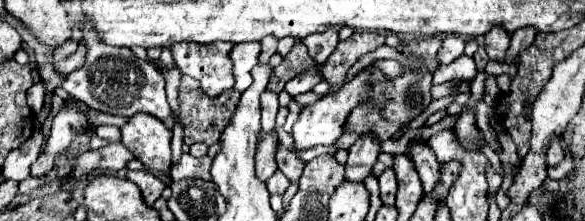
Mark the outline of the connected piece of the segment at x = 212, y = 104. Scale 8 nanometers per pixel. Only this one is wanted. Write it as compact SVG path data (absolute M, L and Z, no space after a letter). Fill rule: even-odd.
M182 76L182 84L178 88L178 122L184 128L184 142L190 146L194 142L204 142L206 146L212 146L218 142L220 132L228 124L228 112L234 112L241 97L240 92L230 88L228 92L222 92L216 98L210 98L200 84L196 84L190 76Z

